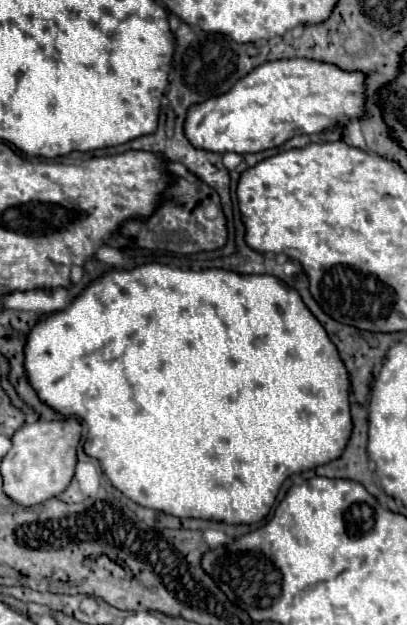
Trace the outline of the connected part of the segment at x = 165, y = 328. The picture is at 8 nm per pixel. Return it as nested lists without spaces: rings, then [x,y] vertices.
[[[145,263],[131,269],[131,271],[107,271],[101,277],[93,279],[65,309],[55,311],[51,315],[47,315],[43,321],[39,321],[39,325],[35,325],[35,329],[31,329],[31,337],[27,337],[27,357],[25,357],[25,369],[27,369],[27,381],[33,387],[33,391],[37,393],[37,397],[51,409],[59,411],[61,415],[75,415],[87,429],[87,439],[85,439],[85,453],[91,457],[97,457],[101,461],[101,469],[107,475],[107,479],[111,481],[113,487],[117,487],[125,497],[129,497],[133,503],[149,507],[149,509],[157,509],[175,517],[195,517],[195,519],[211,519],[211,521],[223,521],[229,525],[239,525],[239,523],[257,523],[261,521],[269,509],[275,503],[275,497],[279,493],[281,483],[291,475],[291,473],[301,473],[307,469],[313,469],[317,465],[329,463],[331,459],[339,457],[339,453],[343,451],[343,447],[347,445],[347,439],[351,435],[351,413],[349,413],[349,403],[347,403],[347,395],[349,395],[349,379],[347,379],[347,371],[343,367],[343,361],[339,359],[339,353],[335,349],[335,345],[331,343],[331,339],[327,337],[325,329],[321,327],[321,323],[311,315],[311,311],[305,307],[305,303],[301,301],[299,293],[291,287],[287,287],[279,277],[273,275],[239,275],[235,271],[225,271],[225,269],[211,268],[205,271],[191,271],[191,269],[182,269],[171,267],[161,263]]]

